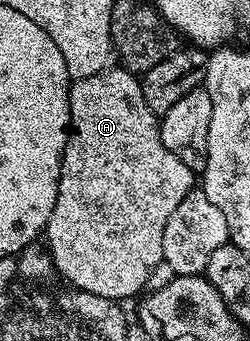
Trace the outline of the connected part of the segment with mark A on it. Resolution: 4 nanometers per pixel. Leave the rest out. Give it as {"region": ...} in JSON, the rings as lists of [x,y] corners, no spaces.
{"region":[[[122,66],[107,68],[89,78],[74,81],[71,85],[69,106],[71,107],[71,127],[61,162],[57,202],[53,206],[53,214],[49,214],[49,222],[45,229],[45,241],[47,240],[45,248],[51,257],[54,271],[60,272],[71,283],[68,285],[72,289],[97,294],[101,298],[109,298],[116,302],[124,302],[123,300],[129,299],[130,296],[136,295],[135,297],[138,297],[146,289],[147,279],[153,272],[153,268],[163,260],[162,238],[164,237],[166,223],[169,222],[173,212],[177,210],[177,206],[181,205],[182,199],[196,187],[197,176],[196,173],[189,170],[189,166],[185,166],[185,162],[181,162],[181,158],[177,158],[177,154],[173,154],[173,150],[169,150],[165,146],[165,142],[161,142],[160,117],[153,110],[149,110],[149,106],[145,102],[140,77],[128,72],[126,68]]]}

